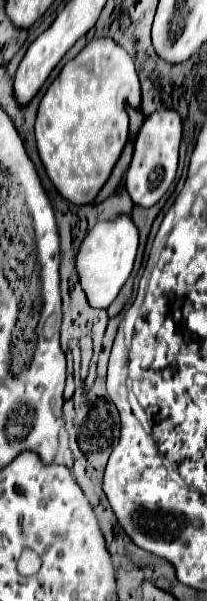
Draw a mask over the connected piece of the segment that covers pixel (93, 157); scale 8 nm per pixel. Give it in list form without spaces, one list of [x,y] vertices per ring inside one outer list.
[[[109,37],[93,39],[75,59],[71,59],[61,69],[59,77],[49,85],[47,93],[43,95],[35,121],[37,151],[51,183],[69,203],[73,205],[91,203],[105,185],[105,181],[109,179],[111,169],[123,151],[123,145],[127,143],[127,129],[129,129],[129,117],[125,111],[127,103],[129,105],[141,103],[139,77],[133,59],[127,55],[123,47],[119,47]]]

